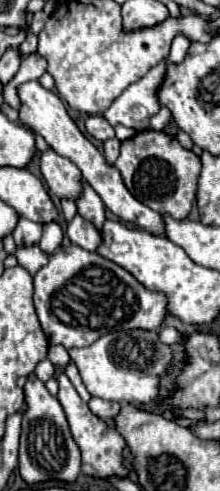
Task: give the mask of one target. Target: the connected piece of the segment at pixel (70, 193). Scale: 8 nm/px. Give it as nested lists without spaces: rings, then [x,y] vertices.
[[[47,150],[39,156],[41,162],[41,174],[49,186],[49,190],[57,198],[69,198],[77,200],[83,192],[83,176],[81,170],[67,158],[59,156],[53,150]]]

